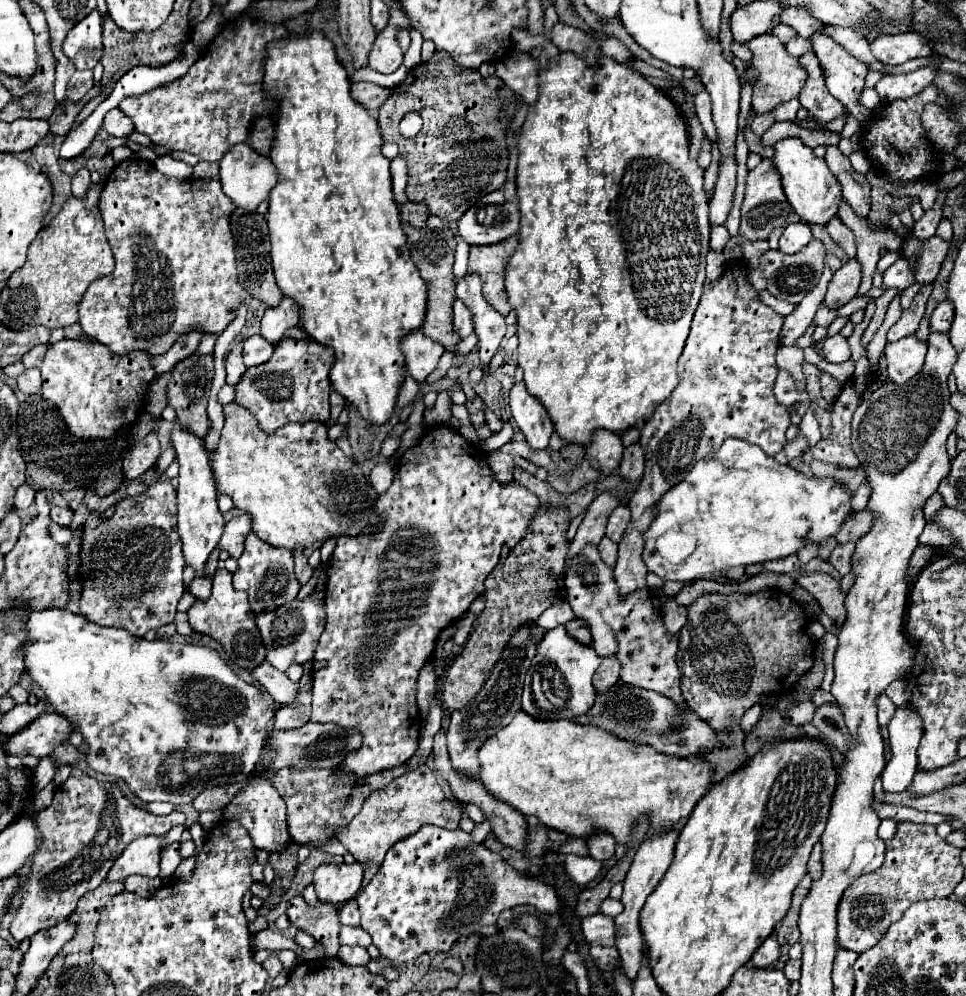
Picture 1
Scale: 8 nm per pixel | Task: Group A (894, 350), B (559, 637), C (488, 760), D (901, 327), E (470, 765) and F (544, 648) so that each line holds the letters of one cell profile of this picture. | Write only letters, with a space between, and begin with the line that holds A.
A
B F
C
D
E

